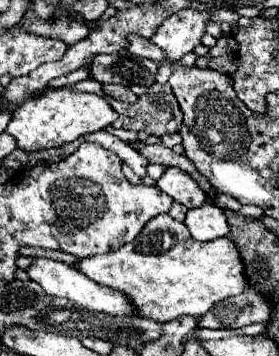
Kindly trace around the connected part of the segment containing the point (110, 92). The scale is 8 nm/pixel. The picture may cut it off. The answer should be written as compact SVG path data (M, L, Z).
M103 86L103 92L107 98L115 98L121 102L135 102L137 94L133 94L129 88L125 86Z

